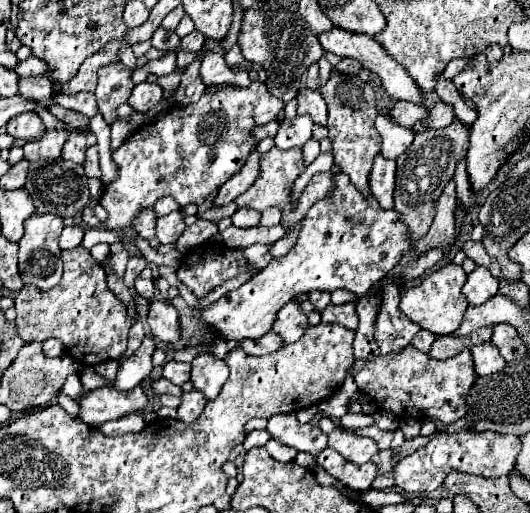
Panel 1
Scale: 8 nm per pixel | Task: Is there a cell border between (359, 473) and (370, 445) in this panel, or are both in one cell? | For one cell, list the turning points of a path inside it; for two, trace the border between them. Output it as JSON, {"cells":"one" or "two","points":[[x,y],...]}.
{"cells":"two","points":[[329,447],[333,448],[334,450],[337,450],[344,458],[346,458],[346,460],[348,460],[348,462],[354,464],[367,464],[371,461]]}

